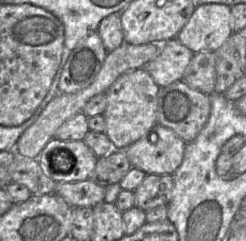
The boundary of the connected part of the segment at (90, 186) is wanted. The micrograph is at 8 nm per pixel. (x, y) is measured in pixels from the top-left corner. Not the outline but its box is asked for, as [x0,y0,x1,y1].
[55,179,105,208]

